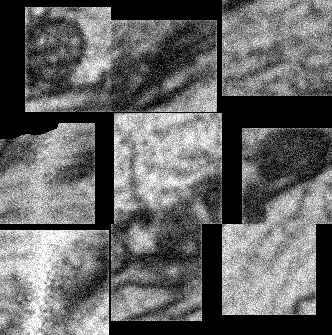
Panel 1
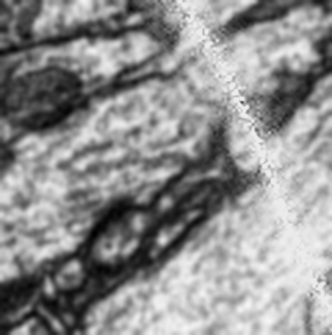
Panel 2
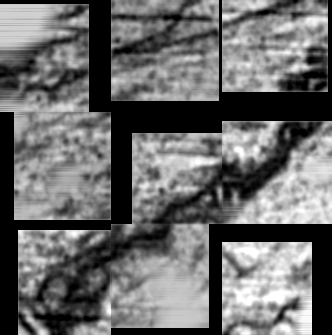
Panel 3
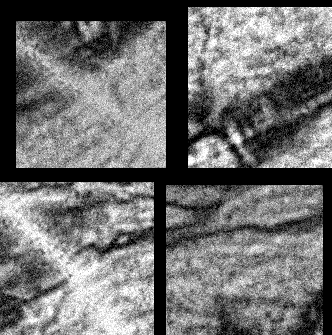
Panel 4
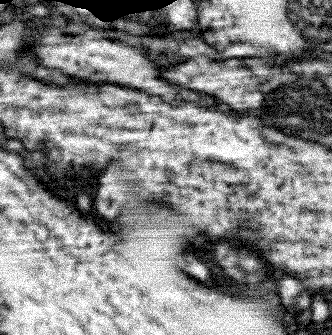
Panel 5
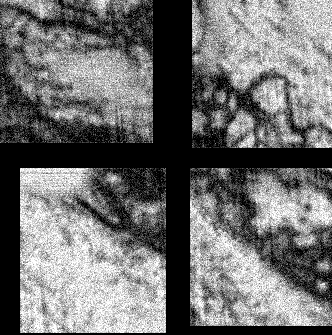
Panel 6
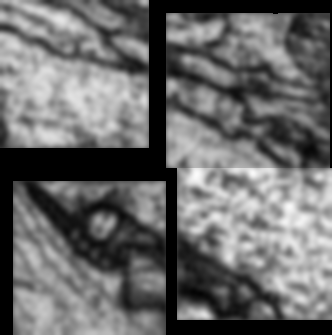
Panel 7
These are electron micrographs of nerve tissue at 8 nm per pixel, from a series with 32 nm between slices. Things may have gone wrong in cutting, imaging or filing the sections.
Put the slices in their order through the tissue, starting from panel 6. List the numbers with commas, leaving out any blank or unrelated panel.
6, 2, 5, 1, 4, 3, 7

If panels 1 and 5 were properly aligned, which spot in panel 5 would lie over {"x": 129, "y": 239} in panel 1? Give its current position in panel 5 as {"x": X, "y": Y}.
{"x": 195, "y": 13}

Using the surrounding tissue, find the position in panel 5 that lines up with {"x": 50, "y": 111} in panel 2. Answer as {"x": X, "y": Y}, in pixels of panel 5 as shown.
{"x": 295, "y": 126}

